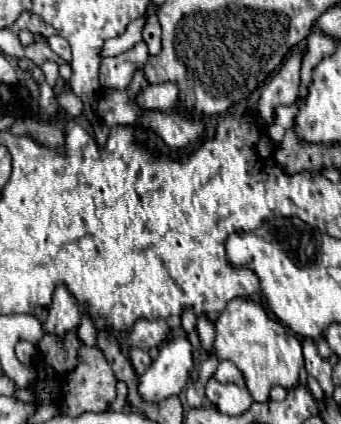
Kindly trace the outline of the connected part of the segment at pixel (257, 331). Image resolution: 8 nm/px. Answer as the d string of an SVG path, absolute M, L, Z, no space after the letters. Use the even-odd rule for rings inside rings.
M245 297L231 299L225 311L215 321L217 337L213 341L213 353L219 361L233 361L243 373L245 385L257 403L269 401L269 391L275 385L285 389L299 383L299 369L303 367L303 353L299 337L273 319L261 303Z

